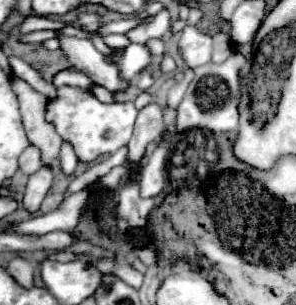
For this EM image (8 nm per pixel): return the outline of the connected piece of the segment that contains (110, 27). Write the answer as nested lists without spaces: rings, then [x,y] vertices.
[[[123,19],[120,21],[109,21],[101,28],[99,29],[99,33],[101,34],[102,37],[106,36],[107,34],[111,33],[119,33],[119,34],[125,34],[129,30],[133,29],[135,27],[129,26],[127,27],[127,19]]]

